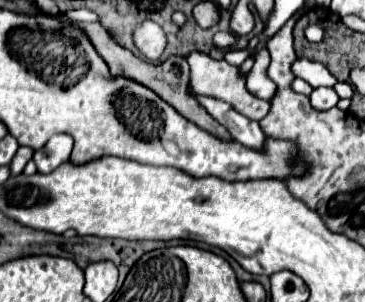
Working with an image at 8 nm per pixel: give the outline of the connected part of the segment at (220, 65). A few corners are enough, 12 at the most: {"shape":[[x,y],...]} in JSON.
{"shape":[[188,54],[195,94],[228,102],[250,120],[270,110],[226,60]]}

